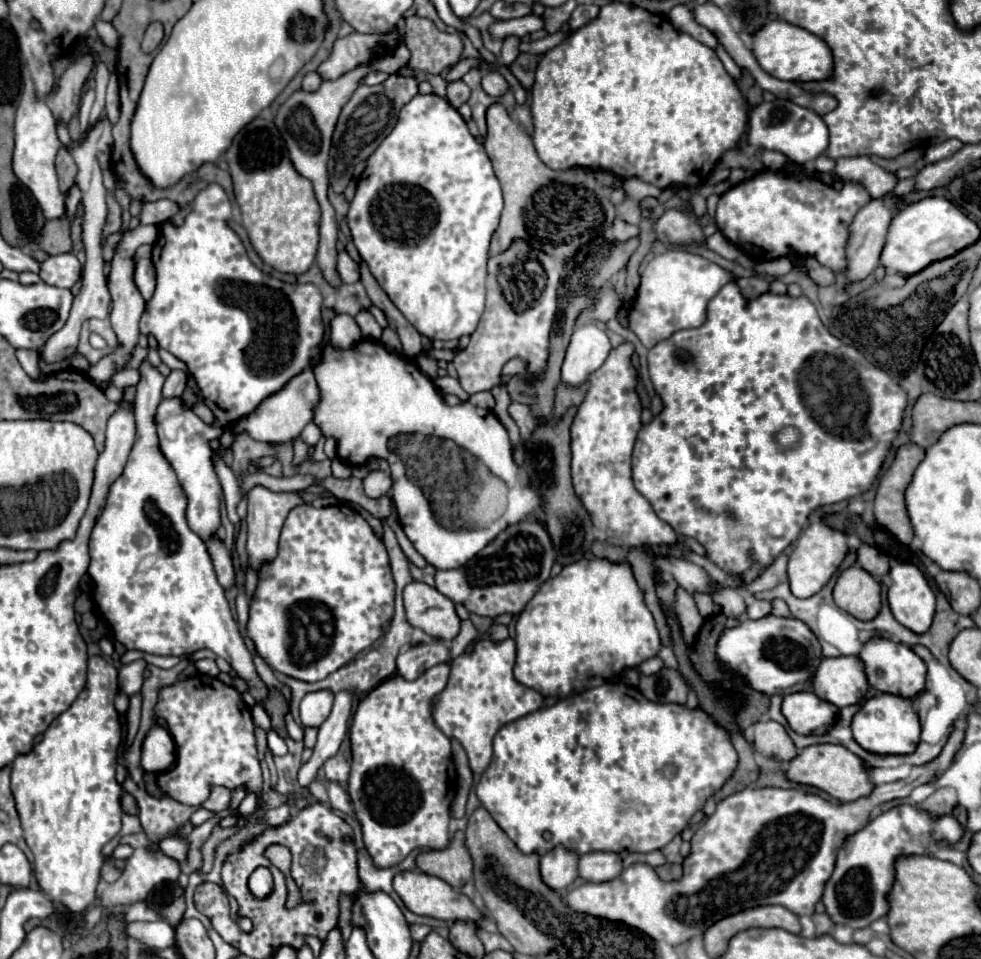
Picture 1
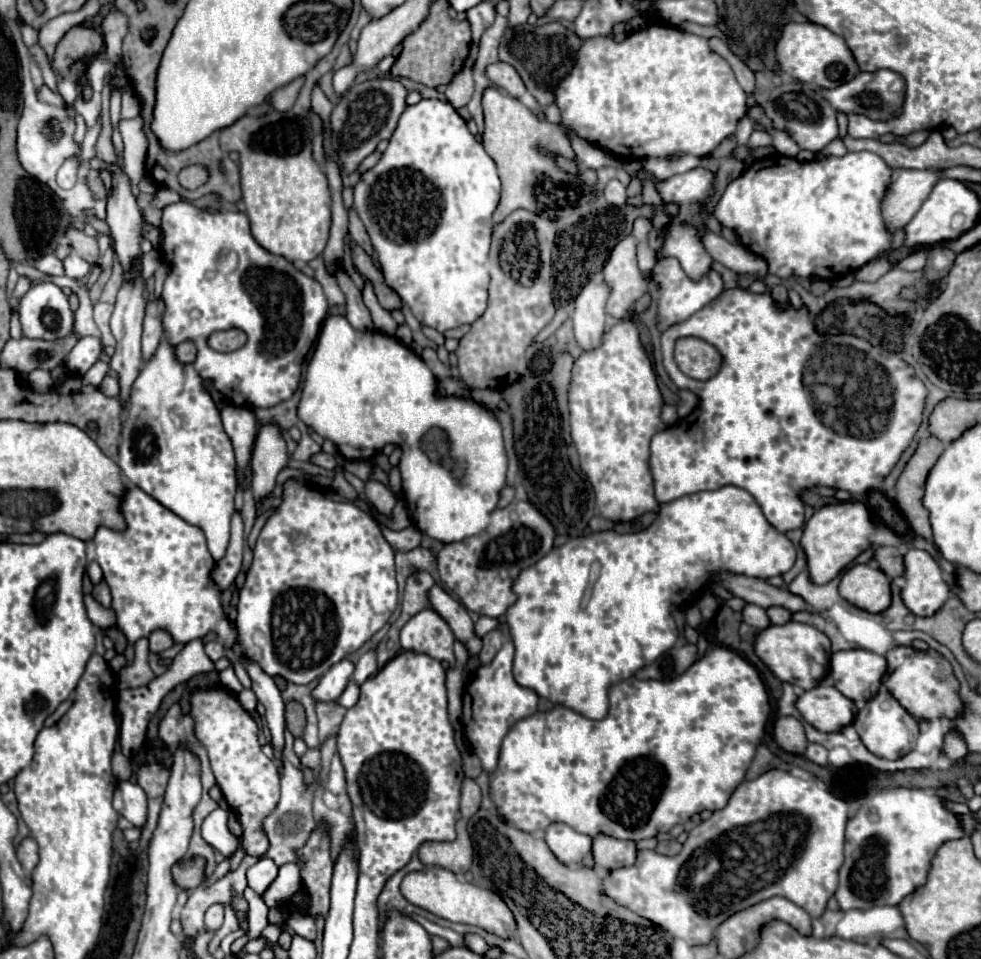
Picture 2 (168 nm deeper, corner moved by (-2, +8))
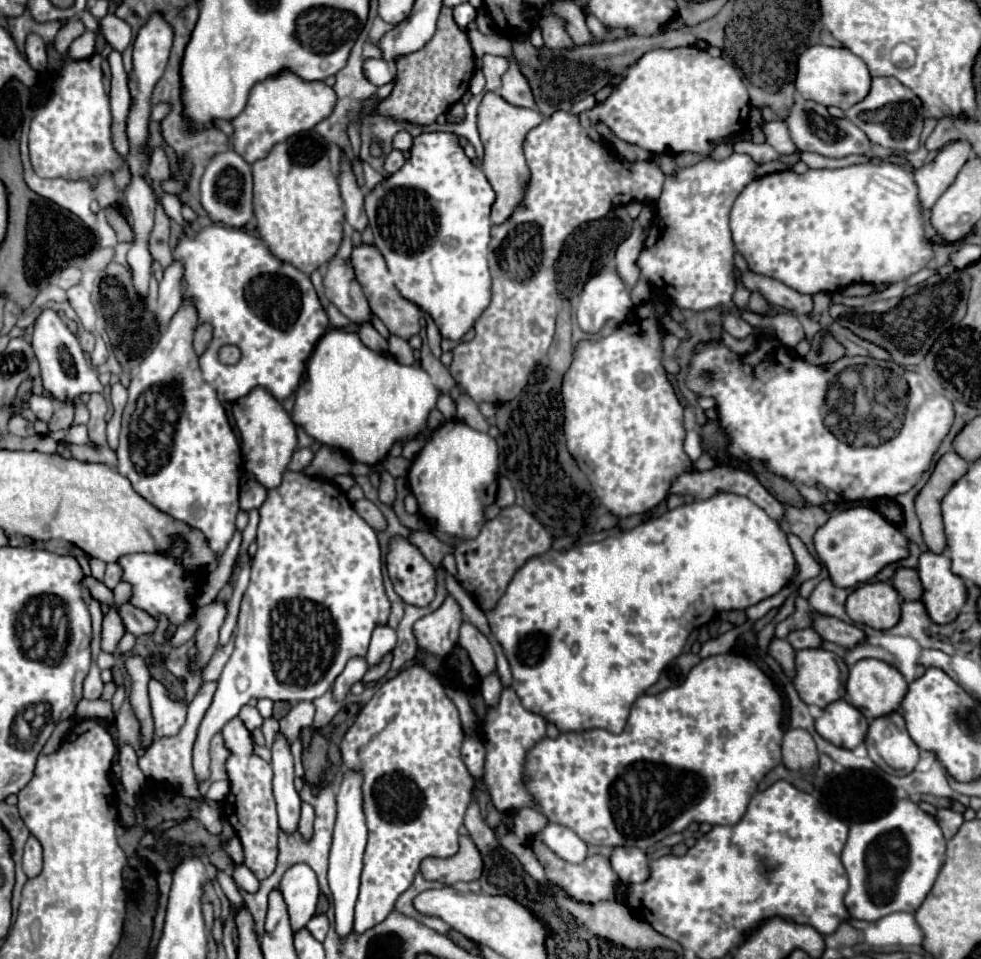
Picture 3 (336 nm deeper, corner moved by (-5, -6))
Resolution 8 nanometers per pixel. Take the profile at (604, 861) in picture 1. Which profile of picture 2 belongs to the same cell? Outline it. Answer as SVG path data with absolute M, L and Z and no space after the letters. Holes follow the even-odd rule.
M598 835L594 839L592 853L594 853L594 861L598 867L604 867L604 869L630 867L636 861L636 843Z

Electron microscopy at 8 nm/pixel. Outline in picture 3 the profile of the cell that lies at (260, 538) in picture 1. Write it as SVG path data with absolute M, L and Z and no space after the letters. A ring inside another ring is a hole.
M263 387L253 389L249 395L241 397L233 405L233 417L235 425L241 433L241 451L243 451L243 463L245 469L255 475L255 479L269 491L281 485L283 475L287 471L287 465L291 461L291 455L297 447L297 435L295 435L295 425L291 417L285 413L279 401L273 399L269 391Z

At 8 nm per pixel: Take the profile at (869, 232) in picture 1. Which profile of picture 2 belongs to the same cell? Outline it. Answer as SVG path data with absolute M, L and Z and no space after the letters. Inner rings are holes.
M896 169L892 173L888 195L882 203L882 215L888 227L892 231L902 229L940 179L942 169Z

